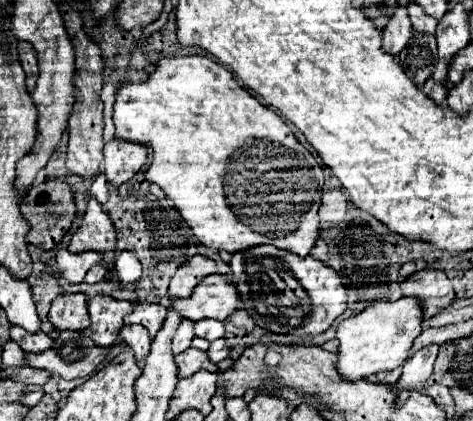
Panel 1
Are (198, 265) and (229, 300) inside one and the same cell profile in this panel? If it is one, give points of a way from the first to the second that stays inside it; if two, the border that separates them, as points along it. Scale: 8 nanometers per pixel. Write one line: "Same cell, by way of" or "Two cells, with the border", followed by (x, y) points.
Two cells, with the border (169, 300), (175, 299), (176, 297), (188, 298), (193, 293), (195, 286), (199, 284), (199, 282), (203, 280), (204, 277), (217, 273)

